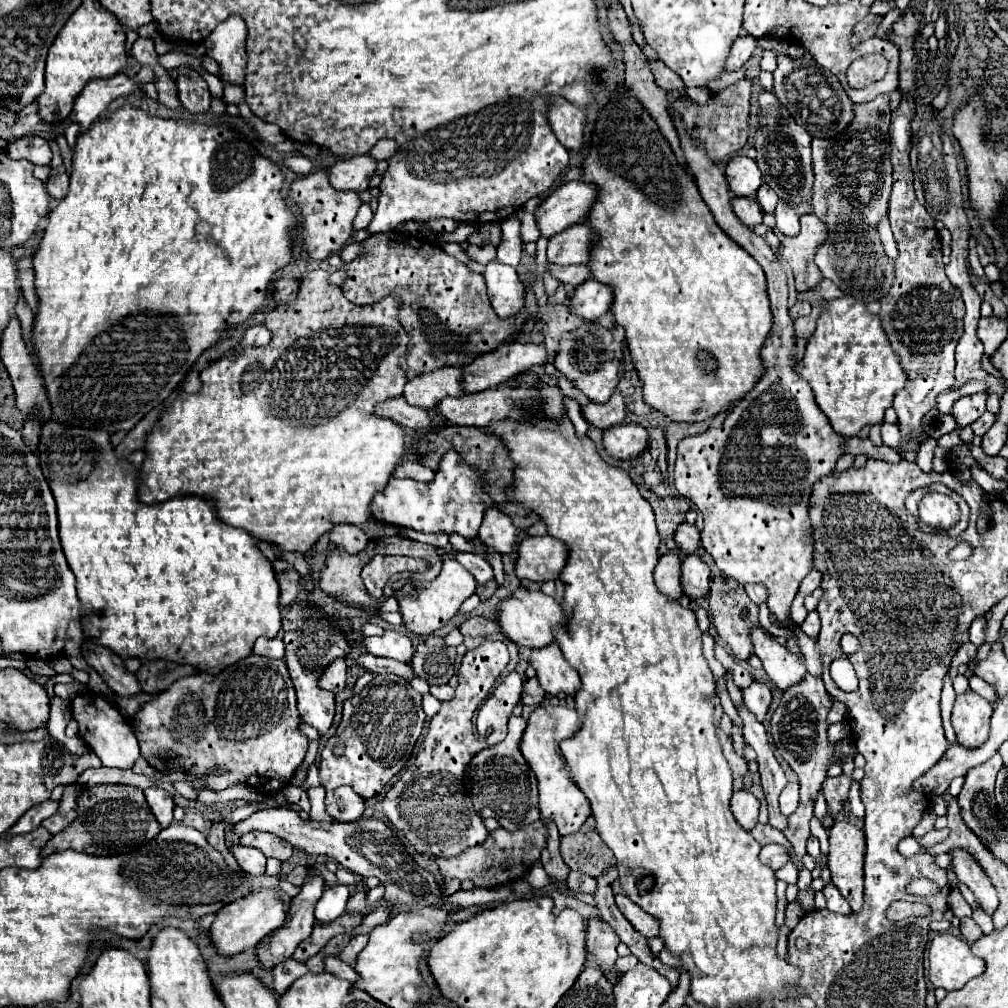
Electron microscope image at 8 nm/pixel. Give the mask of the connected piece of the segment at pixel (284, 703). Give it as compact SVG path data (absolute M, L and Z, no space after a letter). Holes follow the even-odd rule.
M256 654L228 666L218 676L200 672L176 680L170 688L142 704L134 716L142 756L158 772L182 772L190 782L204 784L212 792L220 792L234 784L246 784L264 796L280 792L292 780L306 756L308 738L298 726L300 714L296 710L296 692L286 664ZM214 768L224 770L224 774L208 776Z

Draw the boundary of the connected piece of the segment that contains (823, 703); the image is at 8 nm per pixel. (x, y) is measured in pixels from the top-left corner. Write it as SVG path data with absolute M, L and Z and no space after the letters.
M808 674L808 678L802 678L798 684L784 690L782 700L780 700L776 712L772 714L772 722L770 722L770 728L772 728L770 736L774 742L774 750L780 758L784 758L788 762L788 766L796 772L798 782L800 782L800 806L792 816L788 816L788 828L784 830L784 836L796 850L796 860L800 860L806 854L806 840L810 836L808 822L812 818L816 794L818 794L822 782L826 780L828 766L837 760L837 755L839 755L843 760L844 774L852 778L855 768L854 762L852 762L852 756L856 754L854 746L850 746L844 740L838 742L836 746L828 744L828 736L826 736L826 730L828 730L826 714L828 712L830 712L830 700L828 700L824 682L820 678L814 678Z

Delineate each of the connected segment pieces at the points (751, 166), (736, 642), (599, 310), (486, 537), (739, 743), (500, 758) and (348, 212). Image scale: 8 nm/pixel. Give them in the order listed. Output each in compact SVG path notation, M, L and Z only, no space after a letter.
M732 156L726 166L726 180L736 196L756 196L756 190L762 184L762 174L752 158Z
M716 576L710 586L710 612L712 612L712 622L716 626L718 638L730 648L730 654L736 656L736 660L748 662L752 656L752 642L750 642L750 628L758 624L758 606L748 598L744 586L736 580Z
M596 280L582 282L568 298L568 308L574 316L584 320L596 320L612 306L612 288Z
M490 506L484 512L484 522L480 528L478 538L494 548L500 554L508 554L512 552L514 540L516 540L516 528L512 526L512 520L506 514L500 514L500 510L496 510L496 506Z
M734 725L732 728L732 741L735 752L742 758L744 758L747 763L749 763L749 761L745 758L744 755L745 740L743 737L742 730L736 725Z
M510 716L506 740L492 748L480 750L468 762L468 770L464 770L464 788L466 794L472 798L476 814L480 818L496 818L500 826L506 830L518 830L540 818L536 778L520 752L520 738L524 734L524 728L526 728L526 720L522 716Z
M320 168L304 178L298 178L290 184L290 198L300 206L302 214L302 248L314 260L324 260L332 254L338 254L348 238L352 236L352 220L360 208L360 198L356 192L338 192L332 190L328 182L326 168Z

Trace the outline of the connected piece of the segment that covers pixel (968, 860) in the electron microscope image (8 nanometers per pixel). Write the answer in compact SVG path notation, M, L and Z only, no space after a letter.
M948 850L948 852L952 856L952 864L958 880L964 882L974 892L976 900L980 900L982 908L988 914L994 914L994 910L998 908L998 896L986 872L980 868L974 856L968 854L966 850Z

